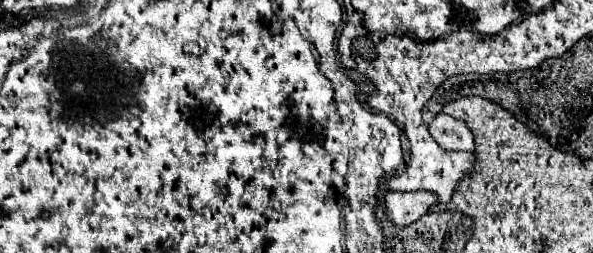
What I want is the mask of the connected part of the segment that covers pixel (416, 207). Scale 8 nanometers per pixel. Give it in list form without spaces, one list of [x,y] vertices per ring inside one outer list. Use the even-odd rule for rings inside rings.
[[[414,190],[414,192],[388,192],[386,194],[386,212],[396,226],[406,226],[420,220],[430,206],[438,204],[438,198],[428,190]]]

